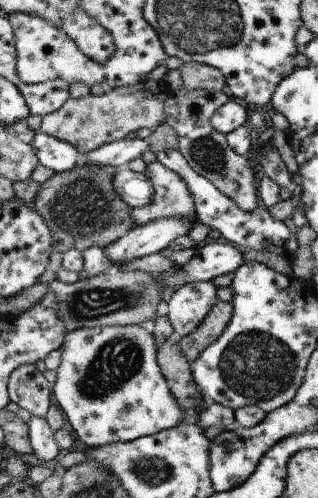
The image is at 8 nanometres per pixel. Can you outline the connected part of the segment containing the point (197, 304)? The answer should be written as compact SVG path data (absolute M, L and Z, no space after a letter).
M211 281L186 283L172 292L164 312L169 316L176 338L188 336L204 323L218 302L218 288Z

